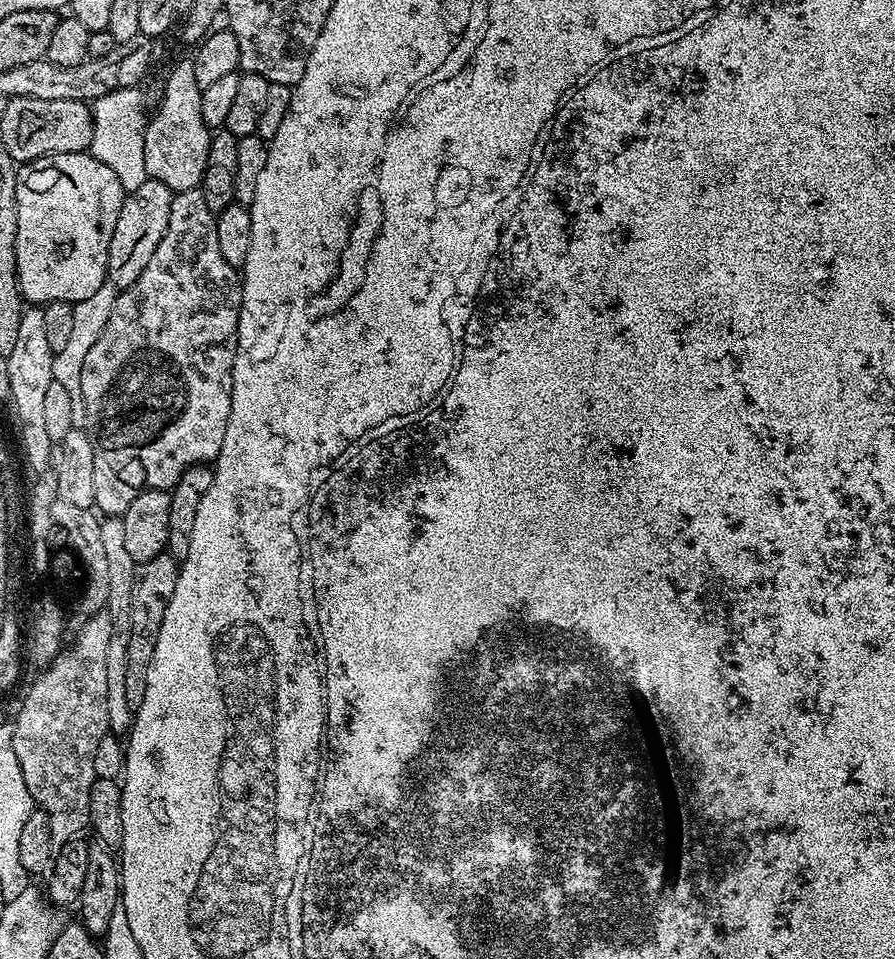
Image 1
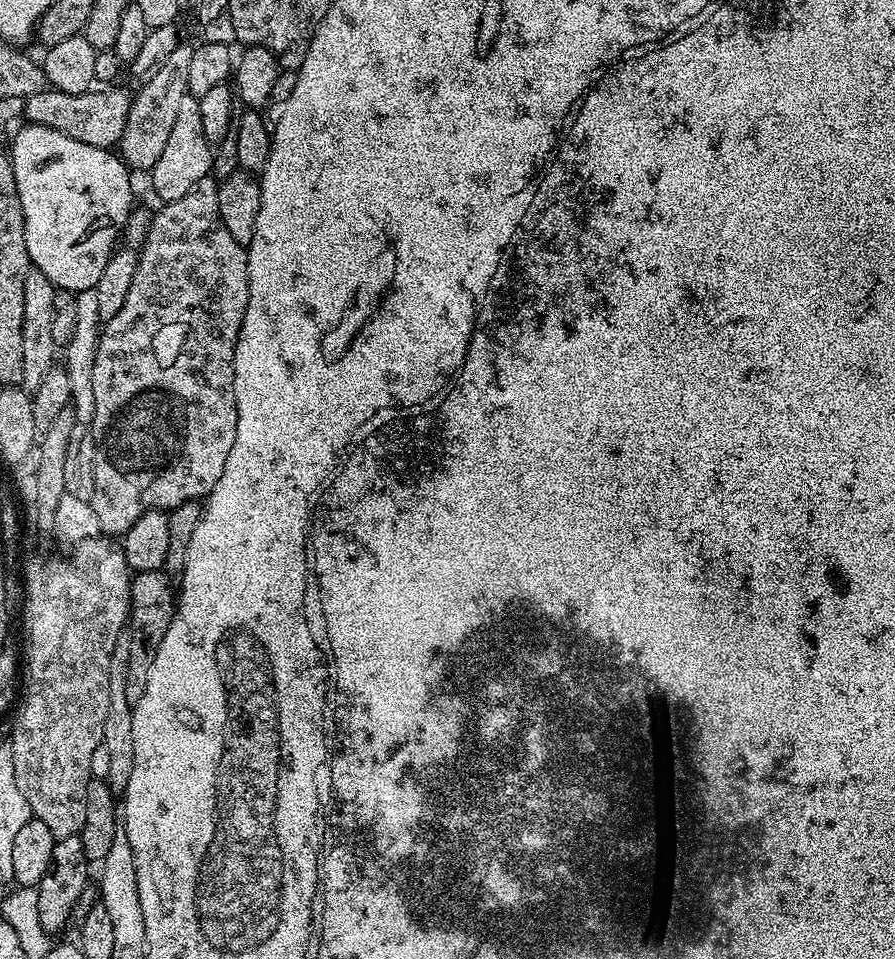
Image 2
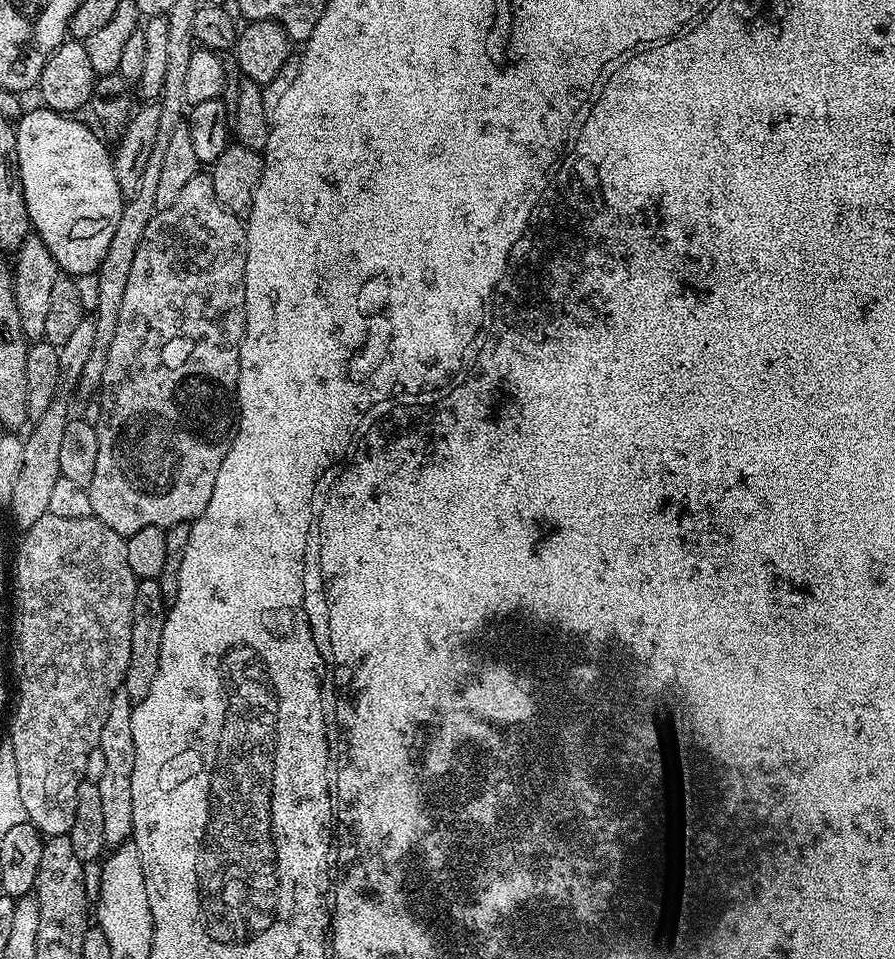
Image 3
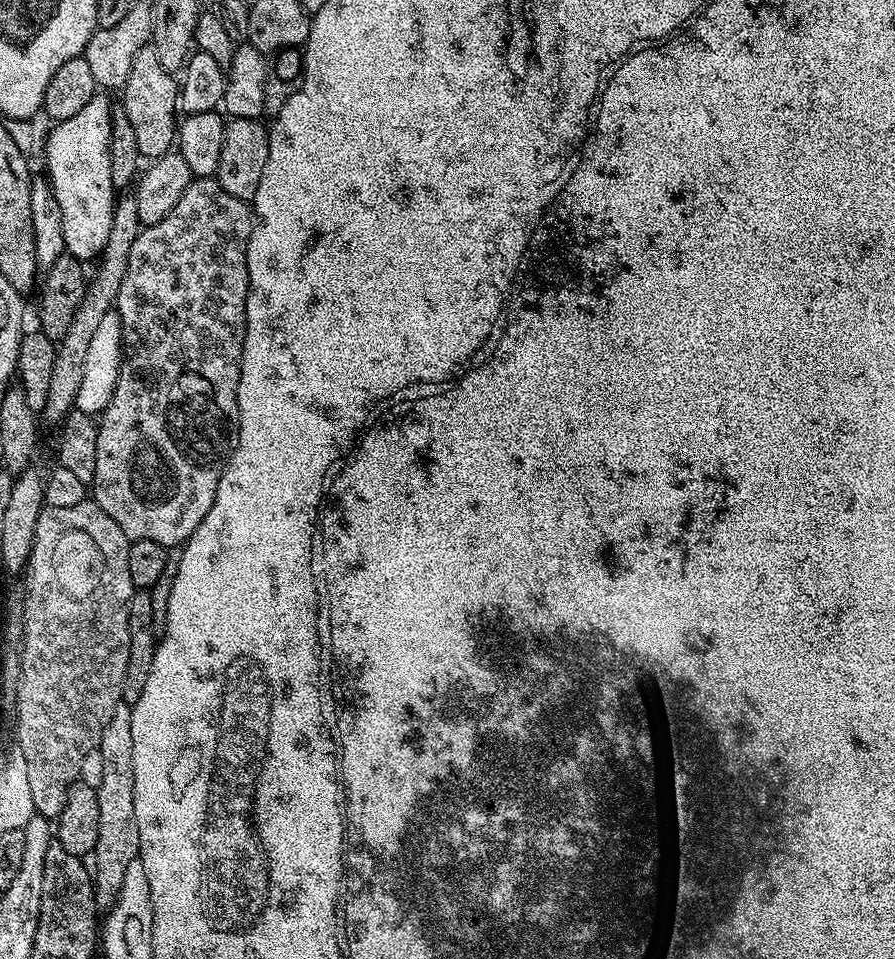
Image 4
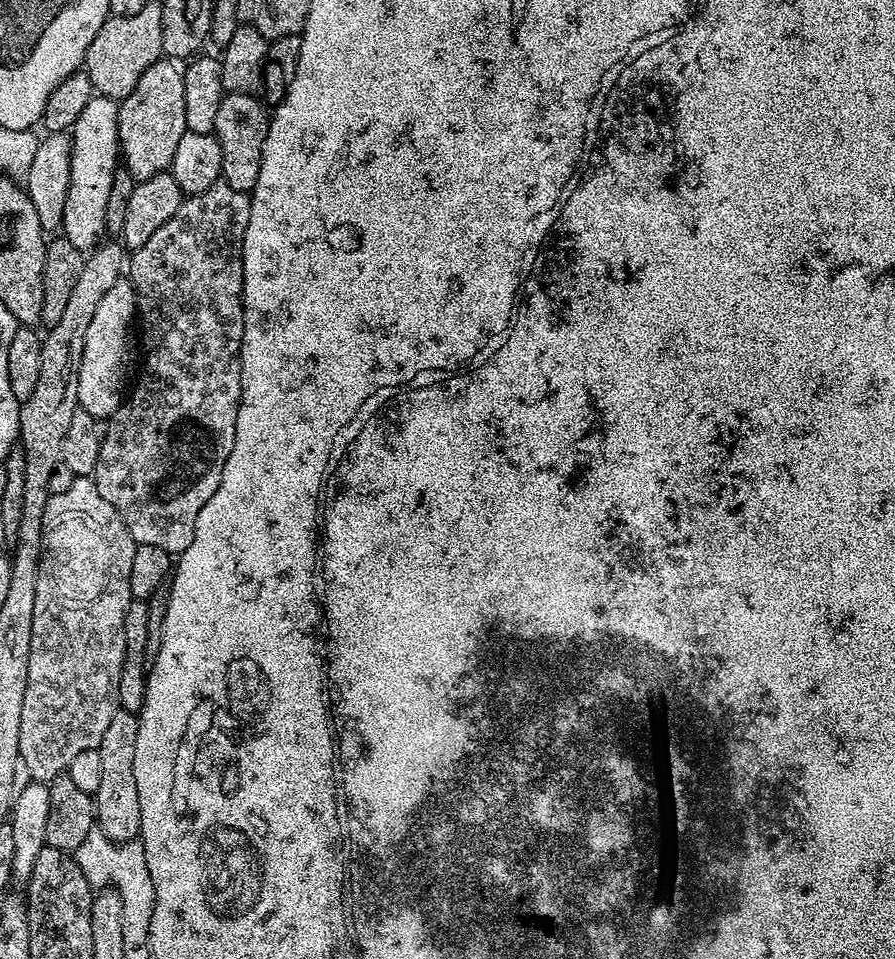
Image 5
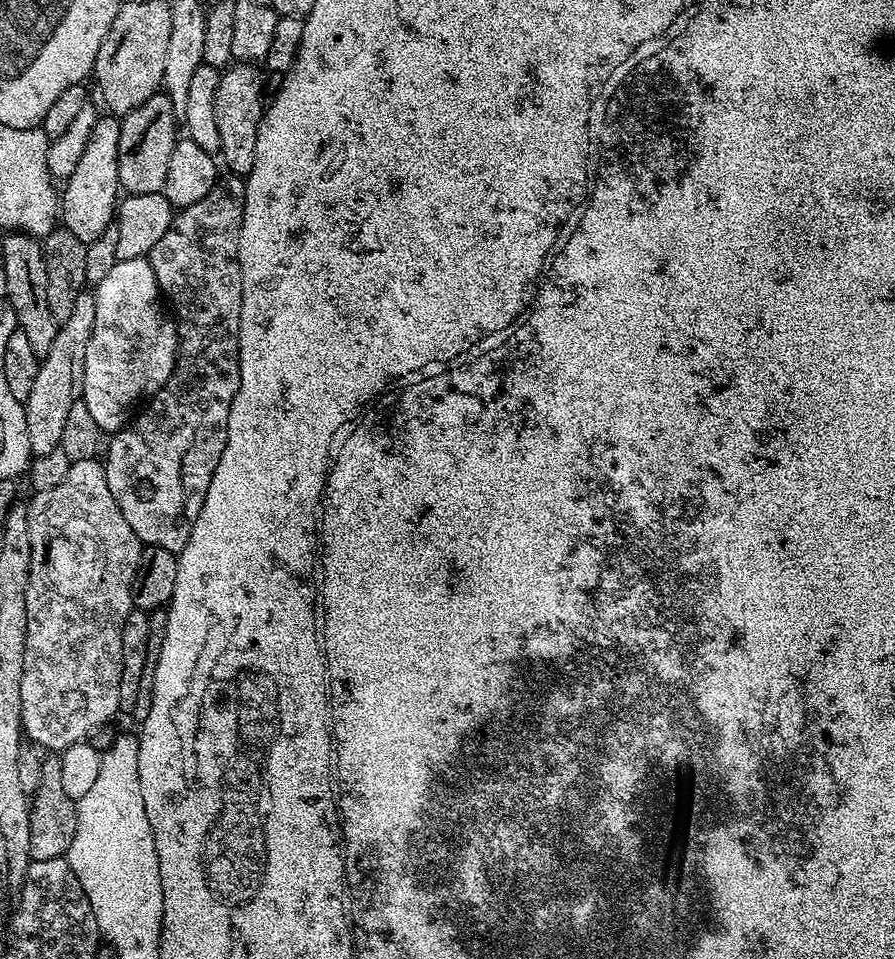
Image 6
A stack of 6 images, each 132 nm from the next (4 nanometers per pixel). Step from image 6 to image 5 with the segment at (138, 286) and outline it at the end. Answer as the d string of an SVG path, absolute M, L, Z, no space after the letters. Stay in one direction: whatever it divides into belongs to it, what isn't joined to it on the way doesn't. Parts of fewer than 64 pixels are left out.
M128 278L116 280L114 286L106 290L102 302L98 302L98 310L94 310L94 318L86 330L82 367L78 369L78 402L94 417L111 418L126 395L126 385L129 383L128 343L132 340L132 323L135 320L137 323L138 309L132 281Z

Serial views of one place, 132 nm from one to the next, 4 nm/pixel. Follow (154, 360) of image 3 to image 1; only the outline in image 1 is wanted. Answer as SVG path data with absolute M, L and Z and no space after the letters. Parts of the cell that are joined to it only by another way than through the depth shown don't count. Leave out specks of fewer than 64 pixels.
M199 188L175 193L170 202L170 222L166 222L166 234L162 234L162 242L158 242L158 250L154 250L150 262L146 262L146 270L142 270L138 282L134 282L134 286L123 289L117 295L105 329L90 347L82 365L82 420L94 446L95 507L104 516L123 517L124 511L128 509L130 502L134 502L134 498L138 498L138 494L150 490L170 490L176 485L178 478L182 478L186 469L193 468L196 464L215 461L216 455L222 450L222 442L226 438L226 426L230 422L232 371L236 357L241 306L242 276L238 269L230 266L230 262L226 262L226 258L222 258L222 250L218 246L216 213L210 210L210 206L206 206L206 198L200 193Z

